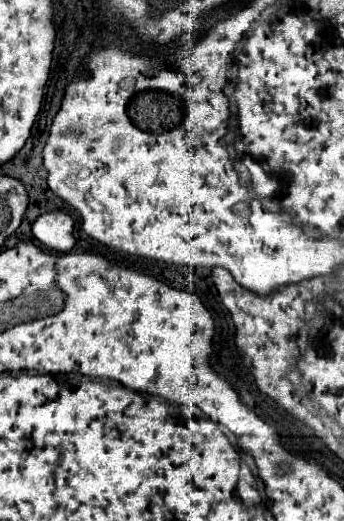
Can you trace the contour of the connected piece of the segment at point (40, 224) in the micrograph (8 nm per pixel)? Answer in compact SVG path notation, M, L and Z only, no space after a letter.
M51 211L43 213L33 225L31 225L33 237L39 239L45 247L57 253L67 253L75 245L73 239L73 219L67 213Z

